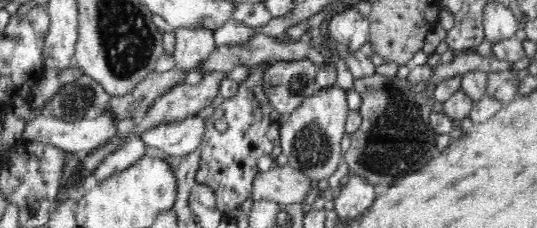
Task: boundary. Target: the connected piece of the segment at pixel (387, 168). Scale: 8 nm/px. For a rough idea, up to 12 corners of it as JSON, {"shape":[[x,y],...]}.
{"shape":[[456,53],[418,83],[354,80],[363,122],[342,161],[377,193],[439,153],[432,93],[510,61]]}

